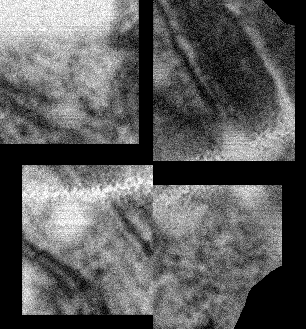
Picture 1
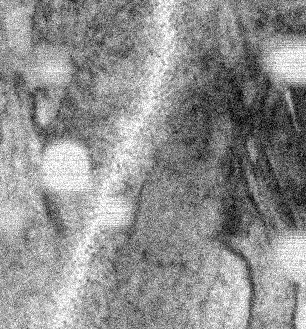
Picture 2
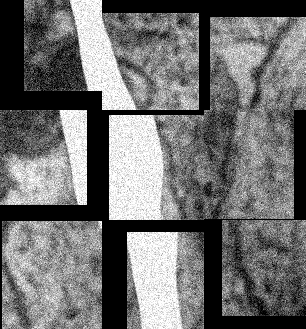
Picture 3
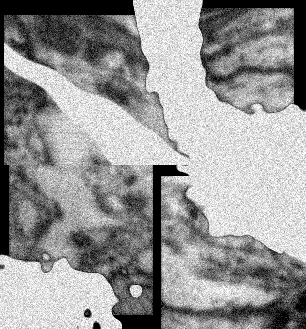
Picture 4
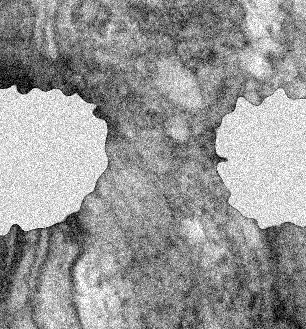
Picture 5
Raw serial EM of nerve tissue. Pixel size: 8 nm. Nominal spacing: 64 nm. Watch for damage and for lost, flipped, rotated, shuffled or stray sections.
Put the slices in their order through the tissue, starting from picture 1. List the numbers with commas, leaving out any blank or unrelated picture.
1, 3, 2, 5, 4

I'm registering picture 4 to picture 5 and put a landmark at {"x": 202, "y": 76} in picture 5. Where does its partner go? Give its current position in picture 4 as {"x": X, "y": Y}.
{"x": 63, "y": 222}

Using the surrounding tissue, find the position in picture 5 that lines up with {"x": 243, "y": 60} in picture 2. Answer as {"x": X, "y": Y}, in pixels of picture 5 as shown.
{"x": 35, "y": 70}

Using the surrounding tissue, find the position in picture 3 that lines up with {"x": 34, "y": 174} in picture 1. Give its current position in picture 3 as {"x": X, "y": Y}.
{"x": 233, "y": 205}

